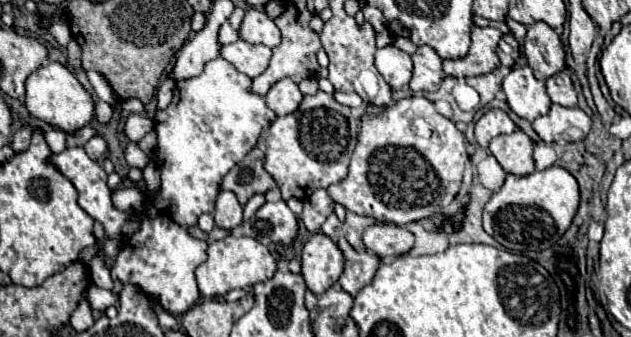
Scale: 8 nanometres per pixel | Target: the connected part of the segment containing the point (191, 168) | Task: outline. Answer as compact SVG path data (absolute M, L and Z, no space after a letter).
M223 57L207 61L201 75L179 81L173 89L173 103L161 111L155 111L153 117L157 131L155 163L161 171L163 191L149 201L141 219L141 231L135 233L119 251L115 267L111 269L111 277L141 287L171 315L183 315L199 299L195 267L207 259L207 243L193 239L187 229L197 223L199 215L213 213L221 179L257 145L262 124L271 123L275 118L276 114L265 105L265 99L251 91L251 77L237 71Z

